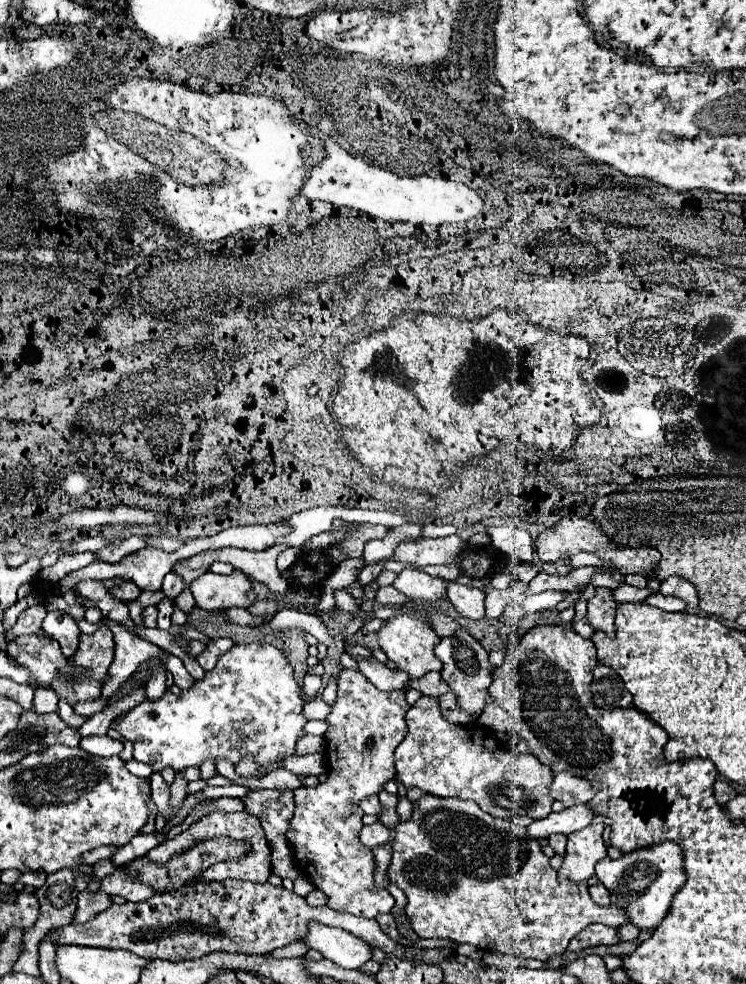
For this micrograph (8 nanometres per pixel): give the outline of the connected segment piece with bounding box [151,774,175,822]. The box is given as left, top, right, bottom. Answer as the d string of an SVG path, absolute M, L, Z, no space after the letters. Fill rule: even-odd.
M161 774L151 776L151 798L155 800L155 804L159 808L159 816L163 816L163 818L167 818L167 822L171 822L171 818L175 818L175 814L169 804L169 786L161 778Z

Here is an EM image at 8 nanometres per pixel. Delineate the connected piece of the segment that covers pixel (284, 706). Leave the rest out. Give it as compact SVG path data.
M265 642L235 644L217 660L215 668L205 672L201 680L195 680L189 690L183 690L179 696L165 692L159 700L145 700L125 716L113 720L111 728L115 728L125 740L133 742L135 760L149 764L153 772L163 772L165 768L183 772L189 766L199 768L205 760L217 764L219 758L227 758L235 766L243 756L251 754L259 764L259 774L267 774L281 768L283 758L295 754L295 744L305 734L303 726L307 722L303 716L303 704L305 700L293 678L293 668L279 648Z

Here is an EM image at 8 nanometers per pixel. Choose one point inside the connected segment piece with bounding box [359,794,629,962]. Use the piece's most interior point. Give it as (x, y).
(468, 876)

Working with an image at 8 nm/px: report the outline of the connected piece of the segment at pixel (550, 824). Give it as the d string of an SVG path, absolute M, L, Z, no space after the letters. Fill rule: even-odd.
M579 804L579 806L571 806L565 808L563 812L551 812L547 818L543 820L535 820L533 824L529 824L529 834L533 838L549 838L555 832L561 834L571 834L577 832L581 828L585 828L593 818L595 818L595 808L589 804Z

